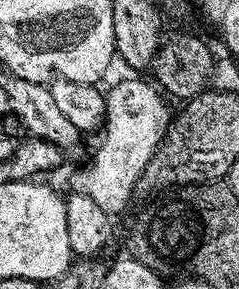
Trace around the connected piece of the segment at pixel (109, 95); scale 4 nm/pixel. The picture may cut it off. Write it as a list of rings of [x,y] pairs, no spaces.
[[[130,76],[134,77],[126,77],[105,90],[106,134],[94,153],[94,165],[80,170],[74,177],[73,188],[89,195],[96,207],[111,215],[117,215],[129,203],[134,188],[139,188],[142,172],[157,151],[172,120],[172,109],[166,106],[167,98],[149,80],[141,81],[138,78],[141,76]]]

